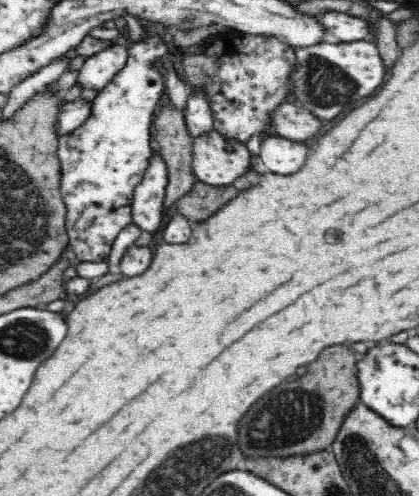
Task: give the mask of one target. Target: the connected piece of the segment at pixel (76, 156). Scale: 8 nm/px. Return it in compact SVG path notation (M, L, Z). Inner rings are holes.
M145 19L138 21L145 30L145 38L135 44L129 44L125 66L107 86L98 91L95 100L92 101L91 116L79 128L58 138L57 154L61 161L60 191L66 206L65 228L70 240L69 246L75 251L78 261L105 260L121 229L133 223L131 214L133 191L141 182L153 156L149 132L157 113L155 108L161 96L167 92L165 74L161 74L157 66L169 49L167 49L168 42L159 37L163 27Z

